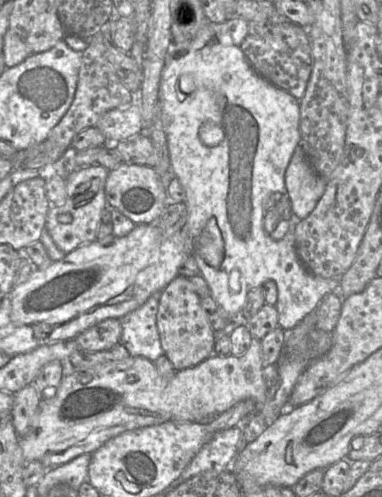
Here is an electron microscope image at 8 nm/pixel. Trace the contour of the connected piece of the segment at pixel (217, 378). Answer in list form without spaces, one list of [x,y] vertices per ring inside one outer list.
[[[252,338],[250,347],[243,355],[229,354],[220,357],[214,353],[196,366],[176,371],[170,379],[162,377],[154,362],[144,357],[129,356],[120,361],[74,368],[74,373],[63,377],[55,396],[40,401],[29,431],[20,438],[26,463],[40,461],[46,469],[55,468],[82,454],[94,453],[107,441],[126,431],[172,420],[207,422],[244,400],[254,401],[257,412],[257,408],[264,404],[268,393],[267,370],[261,357],[261,340],[256,338]]]

